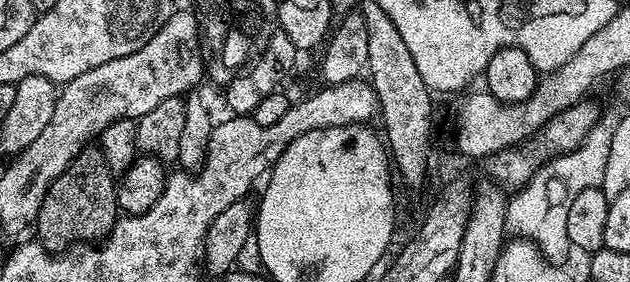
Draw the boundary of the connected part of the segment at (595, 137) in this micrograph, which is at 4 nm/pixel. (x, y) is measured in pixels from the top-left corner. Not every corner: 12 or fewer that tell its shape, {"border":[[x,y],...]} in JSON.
{"border":[[610,132],[545,161],[507,199],[507,229],[565,265],[568,206],[602,187]]}

